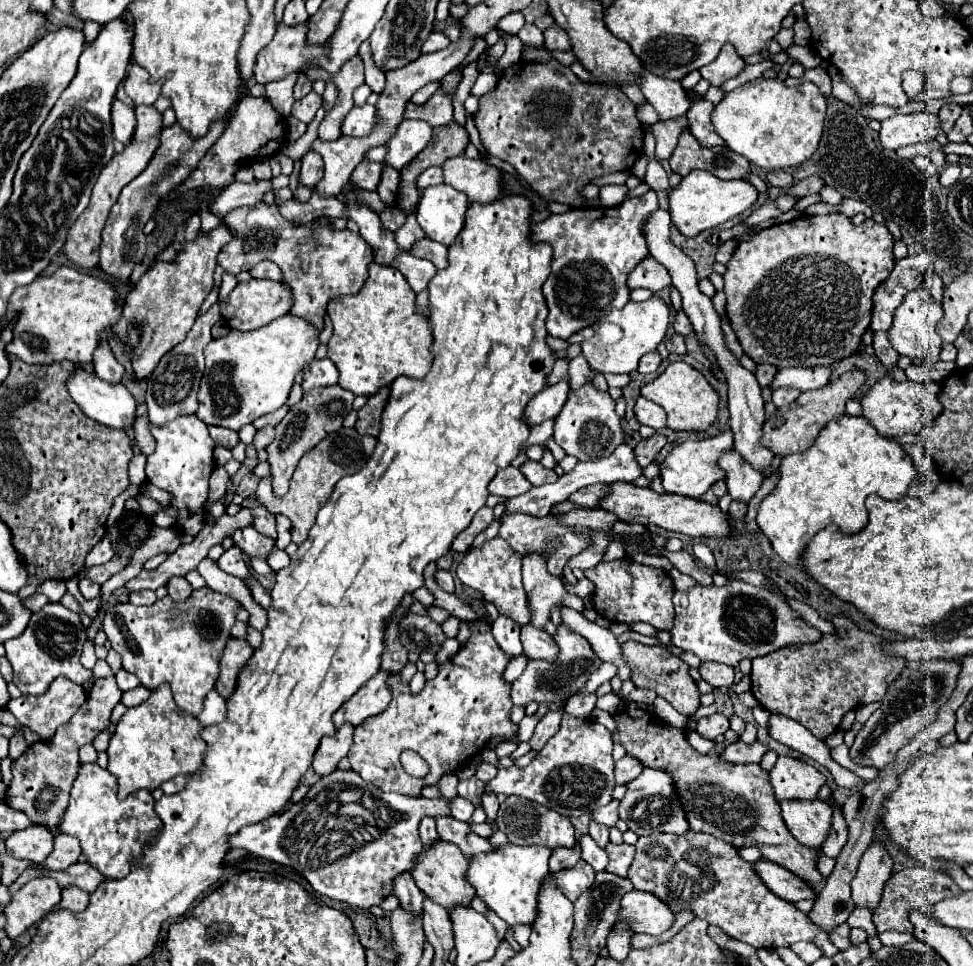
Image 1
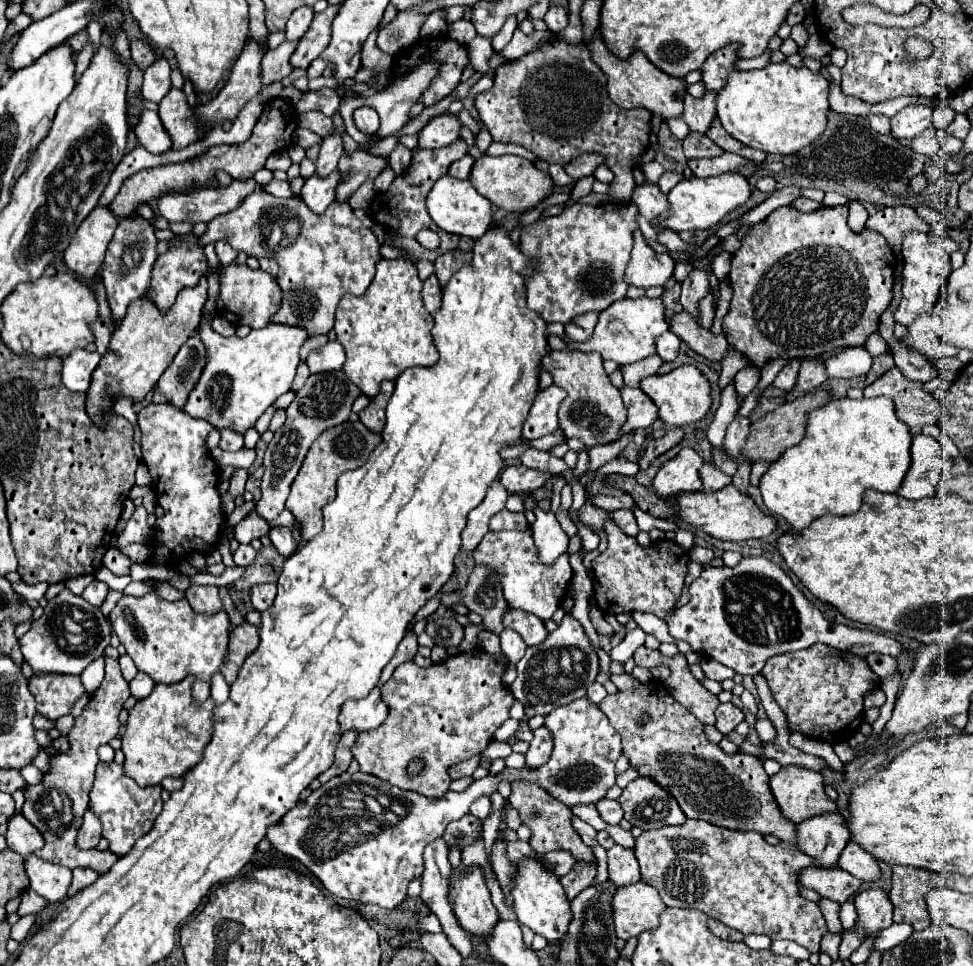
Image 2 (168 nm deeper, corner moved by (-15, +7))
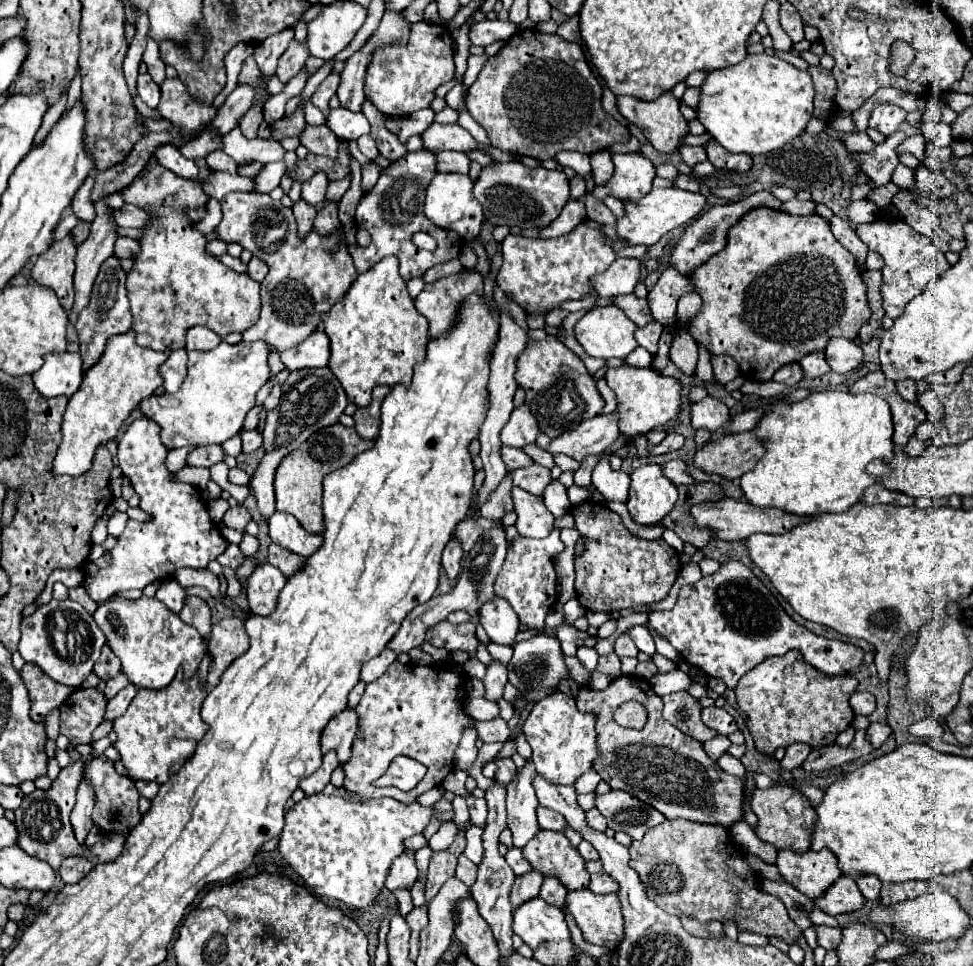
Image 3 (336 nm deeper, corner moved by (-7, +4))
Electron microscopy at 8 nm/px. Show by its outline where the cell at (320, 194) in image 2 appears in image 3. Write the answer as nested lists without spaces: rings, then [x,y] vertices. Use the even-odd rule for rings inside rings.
[[[299,200],[297,204],[293,204],[293,214],[295,214],[295,220],[297,220],[299,240],[303,240],[313,230],[313,220],[317,216],[317,210],[313,206],[305,206],[305,202]]]

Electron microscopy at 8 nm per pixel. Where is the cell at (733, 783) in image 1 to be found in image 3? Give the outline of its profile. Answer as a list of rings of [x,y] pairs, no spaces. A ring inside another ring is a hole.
[[[619,676],[611,680],[605,690],[581,686],[575,702],[581,712],[593,712],[597,716],[595,732],[599,756],[593,760],[593,770],[613,790],[633,794],[641,802],[659,810],[667,820],[685,818],[691,822],[721,824],[725,828],[743,820],[741,804],[745,782],[723,772],[715,760],[705,754],[701,742],[695,742],[695,738],[675,730],[675,726],[663,720],[663,700],[653,692],[647,680],[639,676]],[[629,700],[637,700],[649,712],[649,720],[641,730],[619,728],[613,720],[613,712]]]

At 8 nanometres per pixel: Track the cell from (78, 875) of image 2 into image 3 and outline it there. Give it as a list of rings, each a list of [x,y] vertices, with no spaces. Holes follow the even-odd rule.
[[[69,856],[61,862],[61,868],[59,868],[59,876],[65,884],[73,884],[73,882],[79,882],[89,870],[93,868],[93,864],[83,858],[83,856]]]

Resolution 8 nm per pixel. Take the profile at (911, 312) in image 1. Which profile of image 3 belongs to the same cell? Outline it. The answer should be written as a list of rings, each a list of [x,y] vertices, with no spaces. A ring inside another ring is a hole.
[[[881,212],[877,218],[869,224],[857,224],[855,226],[857,236],[867,244],[869,250],[875,250],[883,256],[885,268],[883,268],[883,284],[881,284],[881,298],[883,298],[883,310],[893,320],[903,314],[907,302],[921,294],[929,282],[937,282],[945,270],[949,270],[949,262],[945,254],[925,236],[917,234],[907,222],[901,218],[891,218],[889,214]]]

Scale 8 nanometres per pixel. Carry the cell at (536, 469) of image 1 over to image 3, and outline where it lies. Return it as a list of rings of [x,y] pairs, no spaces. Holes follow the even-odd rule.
[[[503,446],[503,448],[499,450],[499,454],[501,454],[501,460],[505,462],[505,466],[507,466],[507,470],[509,470],[509,472],[513,472],[513,470],[517,470],[517,468],[523,468],[523,466],[531,466],[531,464],[533,464],[533,460],[531,460],[523,450],[519,450],[519,448]]]

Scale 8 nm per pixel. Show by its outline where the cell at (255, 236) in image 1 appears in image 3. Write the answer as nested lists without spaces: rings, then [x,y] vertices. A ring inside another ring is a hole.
[[[231,192],[221,200],[221,206],[223,220],[217,226],[219,240],[239,242],[269,266],[269,274],[261,282],[261,318],[241,336],[247,342],[263,340],[277,350],[289,350],[317,330],[321,314],[331,310],[357,278],[347,246],[339,246],[339,236],[335,234],[321,238],[313,230],[303,242],[299,242],[291,208],[285,208],[269,194]],[[331,246],[337,246],[337,252],[329,252]]]

